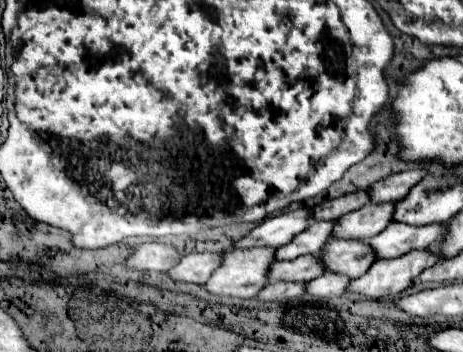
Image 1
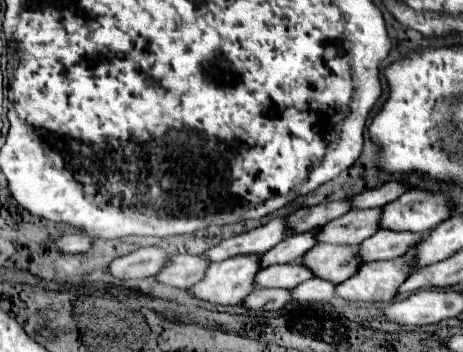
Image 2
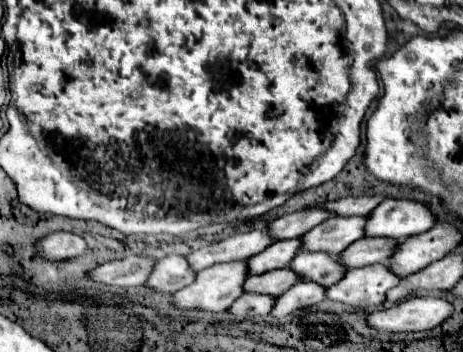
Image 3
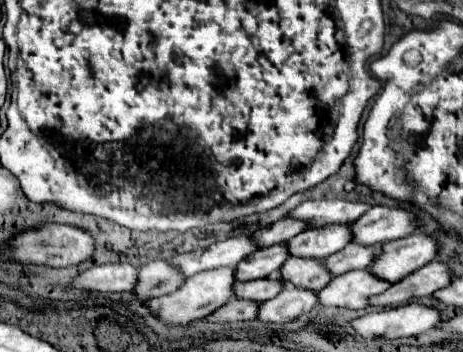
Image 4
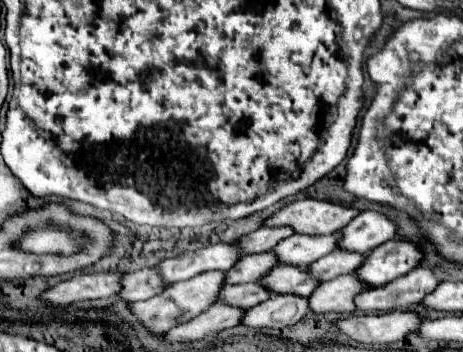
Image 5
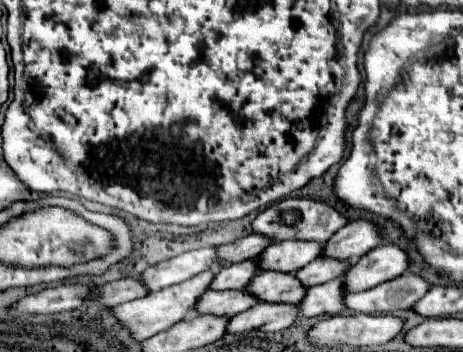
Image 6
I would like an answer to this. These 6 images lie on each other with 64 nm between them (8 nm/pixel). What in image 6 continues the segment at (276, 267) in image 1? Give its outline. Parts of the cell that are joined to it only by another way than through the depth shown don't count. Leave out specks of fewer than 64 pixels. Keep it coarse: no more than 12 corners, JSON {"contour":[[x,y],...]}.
{"contour":[[208,290],[196,312],[236,316],[260,298],[246,290]]}

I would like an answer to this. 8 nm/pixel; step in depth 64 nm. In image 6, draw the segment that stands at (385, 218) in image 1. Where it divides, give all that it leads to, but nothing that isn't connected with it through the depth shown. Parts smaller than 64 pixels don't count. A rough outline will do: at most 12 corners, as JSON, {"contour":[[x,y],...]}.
{"contour":[[284,240],[260,254],[262,270],[296,272],[326,242]]}

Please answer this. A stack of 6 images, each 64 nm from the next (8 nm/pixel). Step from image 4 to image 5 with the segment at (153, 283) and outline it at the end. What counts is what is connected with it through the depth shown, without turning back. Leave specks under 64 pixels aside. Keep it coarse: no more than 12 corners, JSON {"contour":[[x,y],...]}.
{"contour":[[156,268],[126,274],[120,298],[138,302],[164,292]]}

